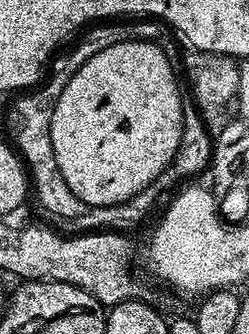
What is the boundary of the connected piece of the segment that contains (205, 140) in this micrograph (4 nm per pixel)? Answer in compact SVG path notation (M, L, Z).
M191 101L185 102L184 120L182 121L182 141L180 142L178 153L172 158L170 165L166 165L166 169L162 169L162 173L158 173L158 177L154 177L154 181L150 181L150 185L146 185L146 189L142 189L134 197L130 197L118 205L88 207L87 211L82 213L81 216L67 220L67 230L72 233L99 233L101 231L132 233L132 230L134 230L160 202L163 204L181 184L185 181L195 180L192 178L194 178L199 171L207 172L213 159L213 132L206 129L206 125L202 121L202 117L198 113L195 103Z

